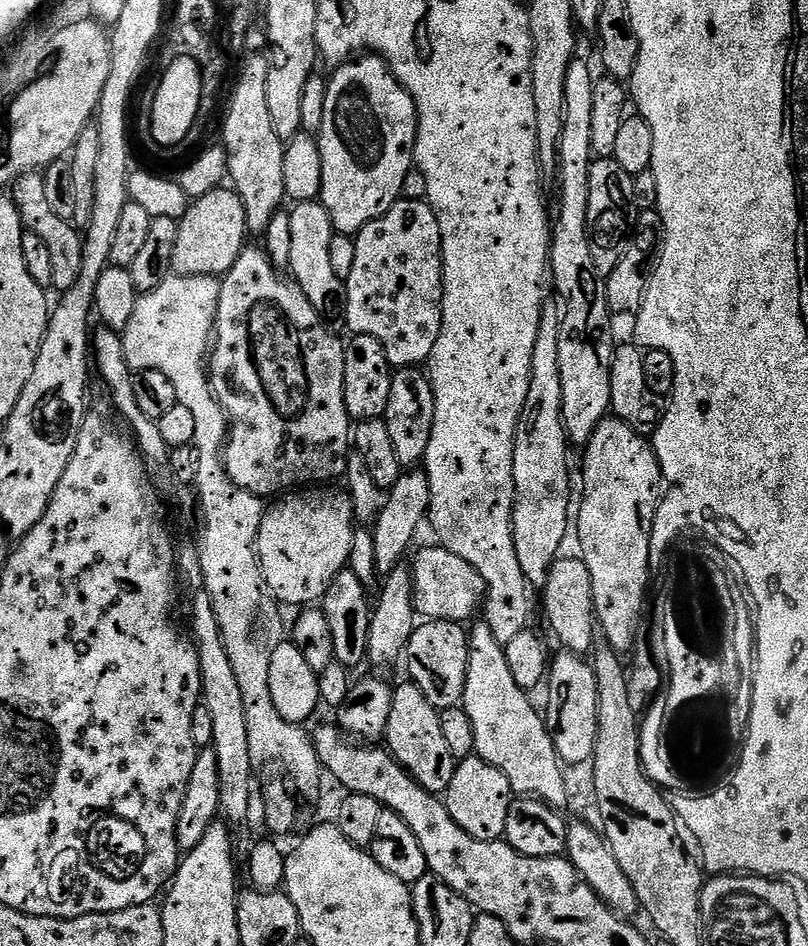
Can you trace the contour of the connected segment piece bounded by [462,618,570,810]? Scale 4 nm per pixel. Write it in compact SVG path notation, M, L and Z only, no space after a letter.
M482 618L477 619L472 626L468 632L468 665L462 706L466 714L470 714L470 723L474 725L475 755L490 762L490 766L502 770L517 797L542 800L552 808L563 809L563 804L568 804L570 800L563 782L564 768L559 754L554 750L545 717L541 709L539 712L532 705L532 700L528 697L531 695L525 688L514 682L514 673L506 663L504 646L498 642L498 638L494 638L494 630L490 630L490 626Z

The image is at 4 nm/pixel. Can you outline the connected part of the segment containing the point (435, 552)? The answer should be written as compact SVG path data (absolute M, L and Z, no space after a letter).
M439 546L424 548L413 558L410 571L414 589L412 603L415 604L417 613L425 621L468 622L481 611L486 599L484 583L478 570L474 570L474 566L466 562L466 558L458 558L458 554Z

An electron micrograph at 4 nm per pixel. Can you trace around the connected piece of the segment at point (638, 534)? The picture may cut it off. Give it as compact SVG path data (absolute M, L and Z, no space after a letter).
M606 418L597 426L588 443L582 448L584 497L581 500L579 497L578 511L574 516L574 536L580 539L578 556L583 560L586 570L590 570L596 622L602 633L603 643L621 654L627 654L635 646L636 631L640 628L640 619L644 616L644 603L648 600L648 568L653 567L650 538L656 517L658 493L662 488L660 463L656 460L656 451L645 437L643 440L640 436L643 435L637 429L615 418Z

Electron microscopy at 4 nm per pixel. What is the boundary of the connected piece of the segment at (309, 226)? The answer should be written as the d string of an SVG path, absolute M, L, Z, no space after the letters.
M319 199L301 200L293 208L296 209L288 212L291 235L288 268L291 279L296 281L302 294L306 294L306 298L310 298L310 306L314 306L314 310L318 310L320 316L325 318L343 317L346 284L345 281L338 278L338 274L334 274L334 265L330 262L330 242L334 235L330 214Z

